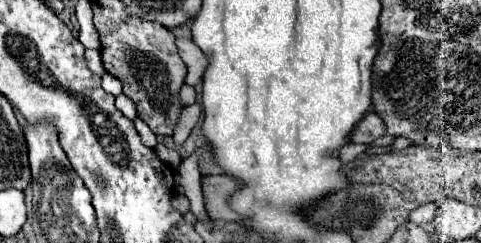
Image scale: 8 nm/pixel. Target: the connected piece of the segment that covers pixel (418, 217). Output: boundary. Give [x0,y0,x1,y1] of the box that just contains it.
[409,204,437,224]

